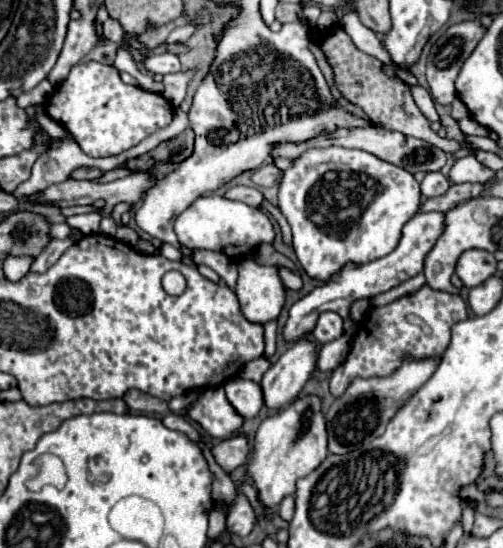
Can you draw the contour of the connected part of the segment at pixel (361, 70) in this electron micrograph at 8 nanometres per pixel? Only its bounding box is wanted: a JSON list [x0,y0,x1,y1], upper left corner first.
[314,26,458,152]

